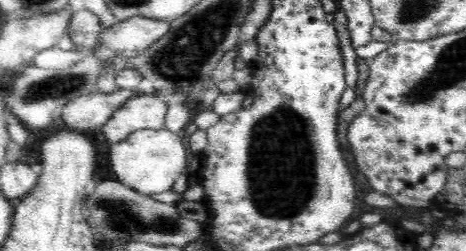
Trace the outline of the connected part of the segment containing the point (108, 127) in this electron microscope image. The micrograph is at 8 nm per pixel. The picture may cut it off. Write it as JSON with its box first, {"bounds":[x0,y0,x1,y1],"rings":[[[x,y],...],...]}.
{"bounds":[102,96,168,144],"rings":[[[159,96],[132,97],[127,104],[113,111],[109,121],[102,125],[103,133],[109,144],[120,144],[133,132],[163,129],[168,107]]]}

